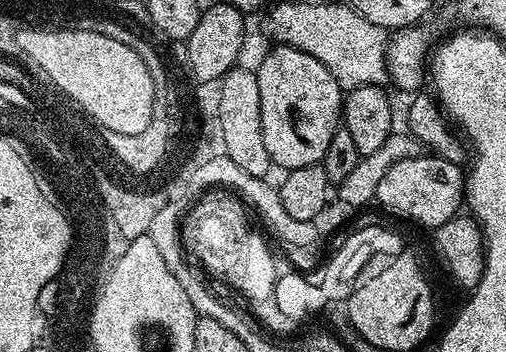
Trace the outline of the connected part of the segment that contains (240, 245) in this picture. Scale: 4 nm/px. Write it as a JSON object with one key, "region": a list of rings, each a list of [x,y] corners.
{"region":[[[222,186],[204,191],[183,214],[181,243],[188,255],[196,257],[193,264],[200,280],[216,280],[220,284],[218,295],[224,301],[233,302],[239,310],[248,304],[250,315],[259,318],[264,315],[263,296],[267,296],[267,284],[271,284],[273,252],[267,249],[262,234],[251,225],[250,215],[248,205],[234,191]]]}

